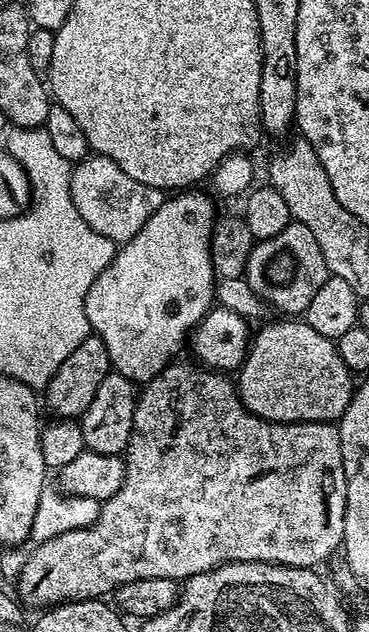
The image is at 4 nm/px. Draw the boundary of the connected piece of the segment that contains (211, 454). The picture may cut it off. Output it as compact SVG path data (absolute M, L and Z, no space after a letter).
M172 362L142 385L135 401L133 430L131 441L127 443L125 469L121 490L108 500L102 501L99 516L88 528L78 528L51 540L45 540L35 546L31 557L23 560L23 569L19 572L20 601L32 600L39 610L50 610L60 604L72 604L74 600L97 600L114 593L116 588L141 578L169 578L180 582L219 568L222 564L237 562L257 562L258 564L280 564L286 568L318 569L331 555L338 553L343 546L345 530L345 510L347 509L347 483L345 466L341 462L341 438L339 429L331 422L300 422L298 424L275 424L263 420L243 407L236 385L231 384L222 372L208 370L203 366Z

